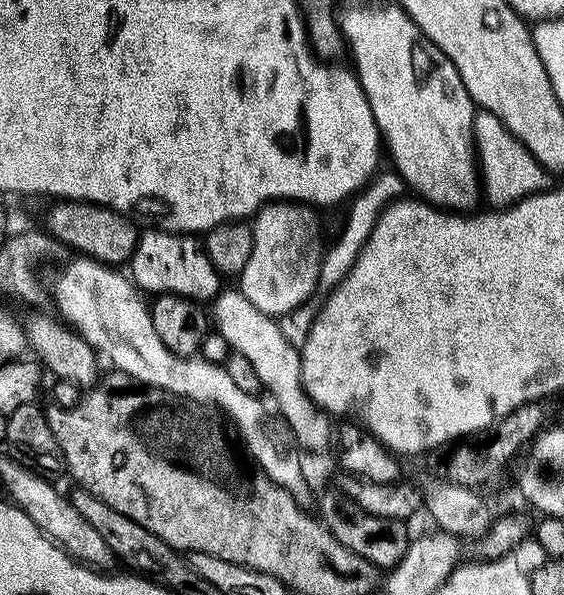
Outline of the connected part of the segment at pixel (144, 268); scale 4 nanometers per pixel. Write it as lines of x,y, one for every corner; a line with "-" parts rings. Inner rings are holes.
160,229
142,230
137,237
135,253
127,264
127,274
134,287
142,292
182,295
198,301
212,301
223,290
223,276
211,265
204,246
192,234

